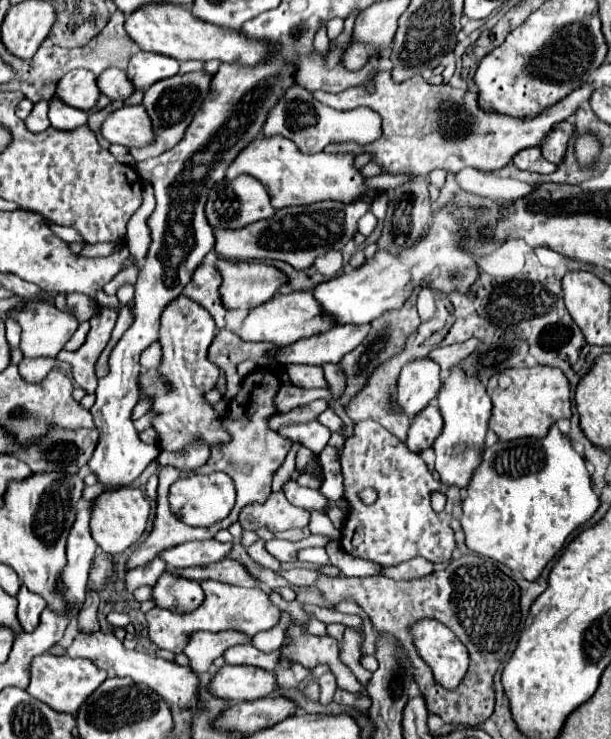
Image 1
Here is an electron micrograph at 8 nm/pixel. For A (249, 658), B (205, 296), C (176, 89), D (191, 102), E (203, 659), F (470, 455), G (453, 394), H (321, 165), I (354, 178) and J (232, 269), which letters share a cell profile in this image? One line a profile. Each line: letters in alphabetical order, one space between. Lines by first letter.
A
B
C D
E
F G
H I
J

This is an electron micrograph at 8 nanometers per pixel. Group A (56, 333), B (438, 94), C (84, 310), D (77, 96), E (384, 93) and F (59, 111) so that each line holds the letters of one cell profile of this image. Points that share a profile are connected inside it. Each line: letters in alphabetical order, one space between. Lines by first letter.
A
B E
C
D
F

